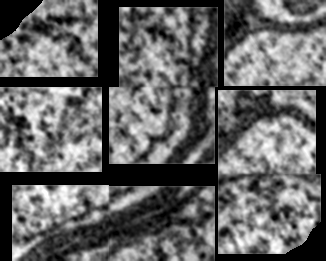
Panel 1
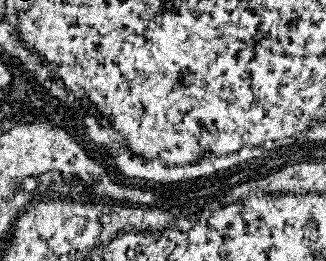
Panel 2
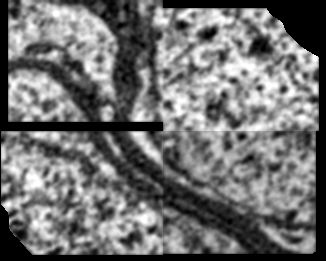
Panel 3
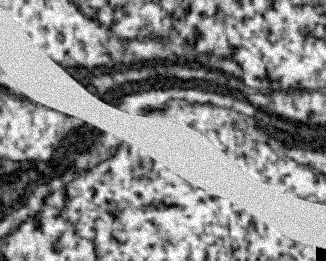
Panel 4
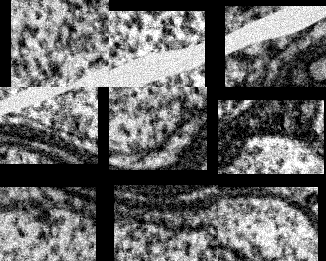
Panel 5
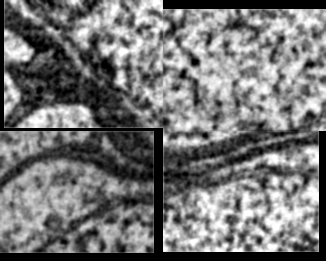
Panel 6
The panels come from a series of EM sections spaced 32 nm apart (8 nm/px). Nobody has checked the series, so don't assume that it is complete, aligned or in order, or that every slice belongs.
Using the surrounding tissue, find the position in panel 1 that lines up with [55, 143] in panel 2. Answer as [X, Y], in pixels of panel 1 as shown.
[230, 73]

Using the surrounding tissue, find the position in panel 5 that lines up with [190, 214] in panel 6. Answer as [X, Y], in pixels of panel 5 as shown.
[134, 240]

